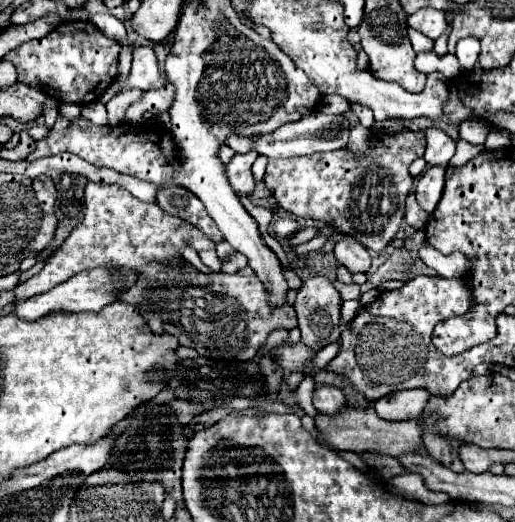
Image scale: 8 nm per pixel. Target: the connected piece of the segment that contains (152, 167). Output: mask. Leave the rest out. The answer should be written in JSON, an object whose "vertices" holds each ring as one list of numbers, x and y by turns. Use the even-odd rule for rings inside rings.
{"vertices":[[83,116,71,119,71,121,64,117,59,117,55,121,51,133,45,139,41,139,41,141,35,143,35,149,27,155,27,161,35,161,39,157,59,155,63,151,69,151,69,153,73,153,73,155,77,155,77,157,81,157,81,159,97,165,97,167,109,167,109,169,115,169,117,173,133,175,133,177,137,177,141,181,155,183,157,187,163,187,163,189,157,191,157,205,165,213,187,219,197,229,201,229,213,243,221,243,223,241,223,235,217,229,217,225,213,223,213,219,209,217,209,213,205,211,205,205,201,203,201,199,195,197,195,195,191,195,189,191,185,191,183,187,179,187,179,185,173,183,173,177,181,171,181,165,183,163,179,159,179,149,175,145,175,139,173,139,171,131,165,129,165,127,159,127,159,139,157,141,145,141,143,135,141,135,143,131,145,131,143,127,133,127,133,125,127,125,127,123,121,123,117,127,111,127,111,125,97,127,91,121,83,119],[173,197,187,197,189,199,187,209,177,209,177,207,169,205,169,201]]}

